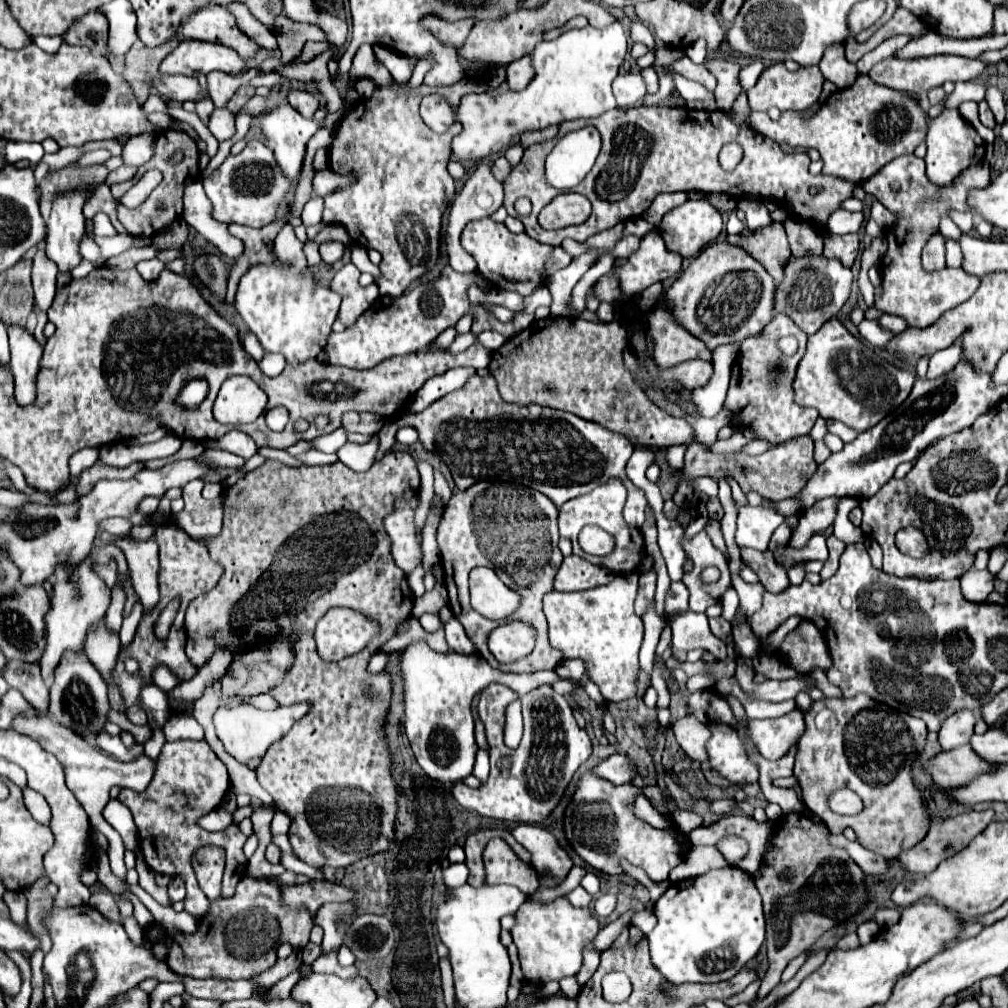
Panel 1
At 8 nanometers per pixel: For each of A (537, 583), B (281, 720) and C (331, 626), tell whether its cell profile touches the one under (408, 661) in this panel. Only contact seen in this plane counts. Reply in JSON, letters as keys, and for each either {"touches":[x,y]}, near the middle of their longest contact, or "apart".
{"A":{"touches":[500,670]},"B":"apart","C":"apart"}

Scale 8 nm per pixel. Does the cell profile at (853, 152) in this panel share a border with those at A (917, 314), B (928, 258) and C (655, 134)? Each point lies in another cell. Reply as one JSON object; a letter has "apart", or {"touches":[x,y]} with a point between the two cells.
{"A":{"touches":[883,166]},"B":"apart","C":{"touches":[840,178]}}

